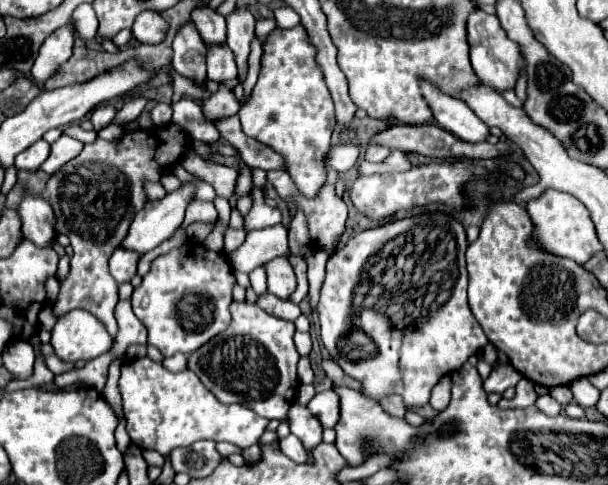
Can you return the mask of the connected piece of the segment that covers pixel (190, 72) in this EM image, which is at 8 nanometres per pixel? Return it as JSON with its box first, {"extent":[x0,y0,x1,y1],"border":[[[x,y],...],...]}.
{"extent":[172,20,206,88],"border":[[[192,20],[176,30],[172,48],[174,70],[184,78],[190,78],[196,86],[206,88],[206,46]]]}

